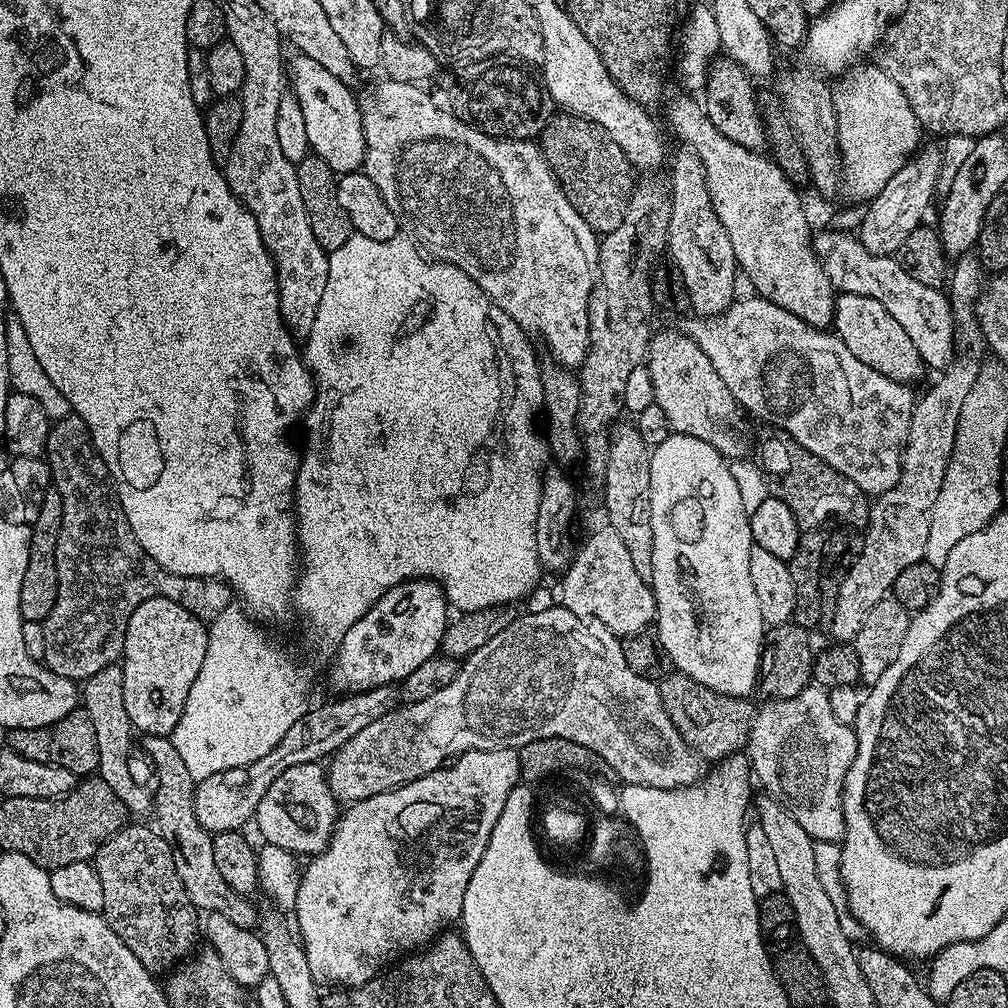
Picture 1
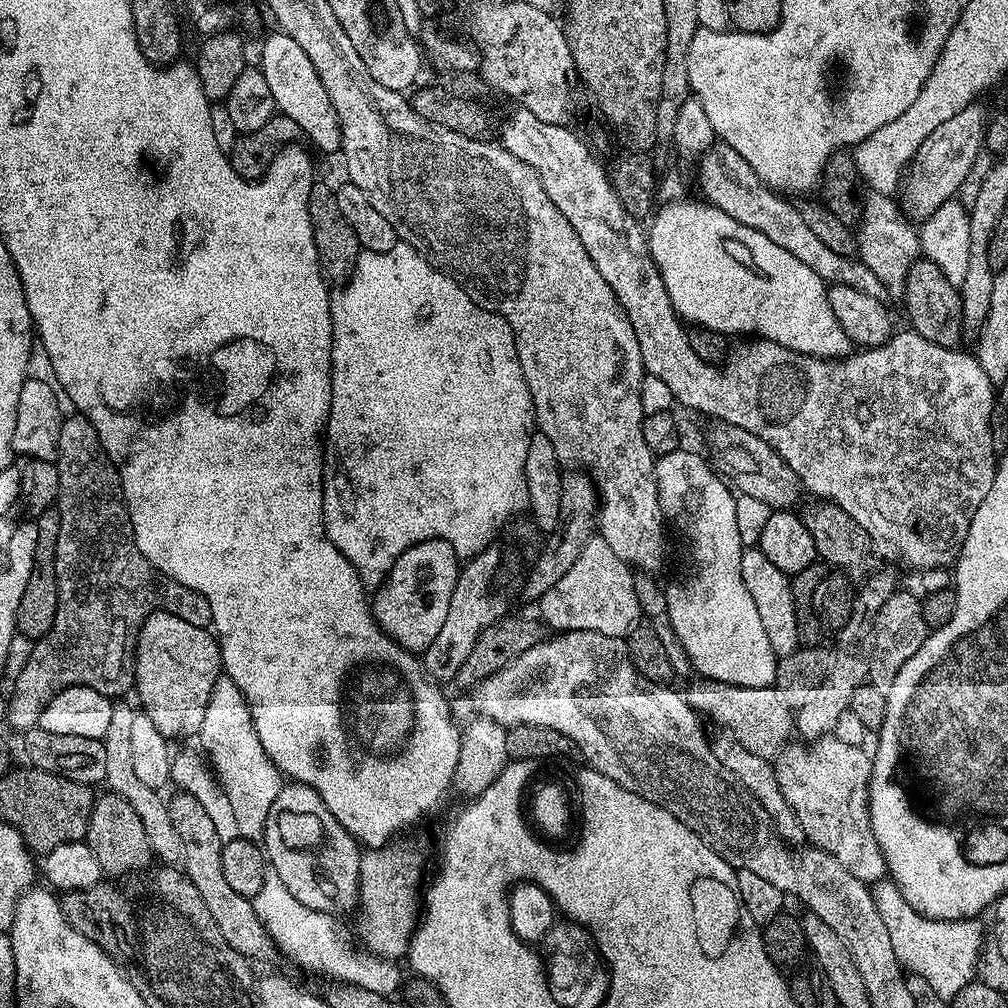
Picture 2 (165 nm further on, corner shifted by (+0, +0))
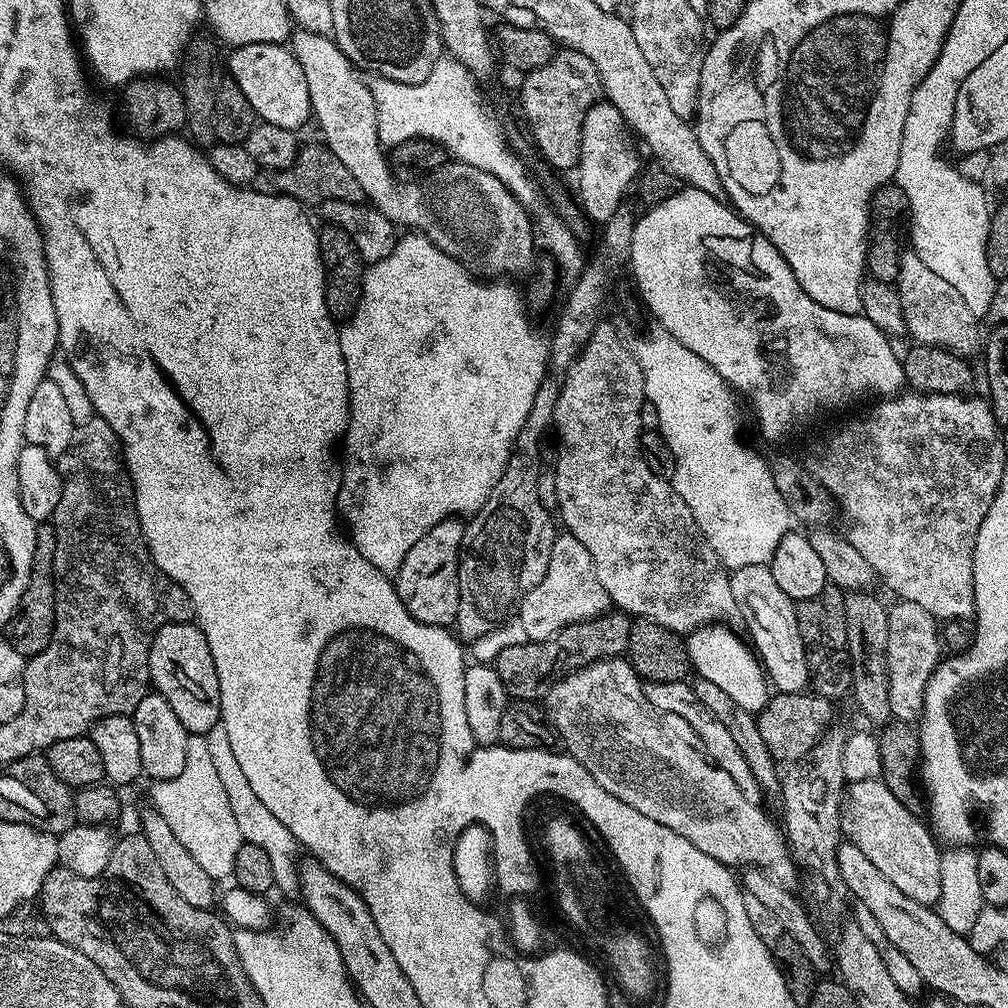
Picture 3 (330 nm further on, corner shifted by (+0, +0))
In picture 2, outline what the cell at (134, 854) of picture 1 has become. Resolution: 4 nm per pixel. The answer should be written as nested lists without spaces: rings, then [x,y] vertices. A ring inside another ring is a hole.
[[[104,790],[101,796],[99,793],[93,799],[86,843],[90,850],[94,850],[94,858],[98,858],[101,873],[112,878],[143,872],[154,860],[150,838],[146,838],[146,829],[139,821],[134,806],[130,806],[126,798],[111,790]]]

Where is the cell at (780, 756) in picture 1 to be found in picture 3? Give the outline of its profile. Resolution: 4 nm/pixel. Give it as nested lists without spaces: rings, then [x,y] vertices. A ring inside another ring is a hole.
[[[883,779],[849,783],[844,799],[840,801],[840,830],[843,839],[849,844],[858,846],[858,850],[862,850],[862,854],[866,854],[866,858],[870,858],[870,862],[878,866],[883,876],[890,878],[890,882],[894,882],[894,886],[898,886],[898,890],[906,894],[906,898],[914,898],[914,902],[932,906],[940,899],[942,848],[931,827],[923,819],[920,821],[920,818],[917,813],[906,810],[906,806],[902,806],[902,802],[898,802],[898,798],[890,794]]]

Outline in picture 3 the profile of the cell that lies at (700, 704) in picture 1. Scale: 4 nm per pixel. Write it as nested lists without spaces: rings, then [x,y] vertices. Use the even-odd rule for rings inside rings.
[[[807,691],[776,692],[769,699],[768,705],[756,716],[762,741],[776,762],[782,762],[782,760],[799,762],[803,760],[833,723],[833,701],[817,694],[808,695]]]

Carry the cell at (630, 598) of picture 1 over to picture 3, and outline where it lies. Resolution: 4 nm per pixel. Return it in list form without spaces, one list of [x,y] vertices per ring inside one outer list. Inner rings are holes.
[[[564,530],[557,535],[550,550],[550,566],[546,566],[542,582],[526,594],[518,609],[518,617],[520,628],[528,640],[551,640],[566,626],[603,616],[609,608],[608,595],[606,590],[602,590],[602,582],[598,582],[598,574],[586,546]]]

